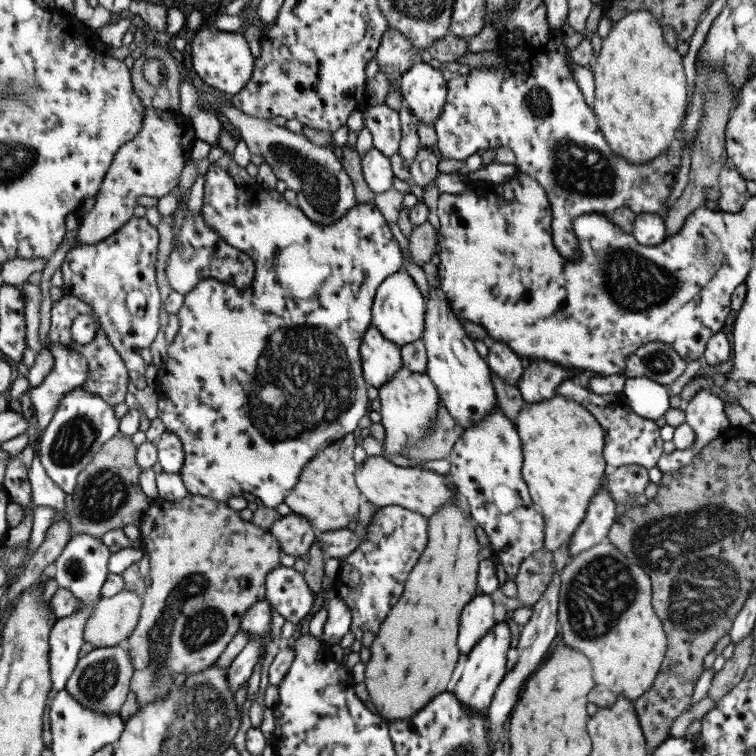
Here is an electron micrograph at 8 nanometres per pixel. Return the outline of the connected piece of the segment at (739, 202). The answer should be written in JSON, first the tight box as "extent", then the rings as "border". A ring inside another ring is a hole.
{"extent":[717,160,750,213],"border":[[[726,160],[727,164],[722,166],[718,174],[718,186],[721,198],[717,201],[718,208],[729,213],[742,210],[742,206],[749,200],[750,195],[746,189],[746,180],[738,169]]]}

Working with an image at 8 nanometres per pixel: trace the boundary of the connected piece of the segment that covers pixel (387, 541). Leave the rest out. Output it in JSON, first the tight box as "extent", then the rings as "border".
{"extent":[334,505,428,634],"border":[[[400,505],[378,507],[361,546],[343,557],[334,589],[352,614],[352,629],[377,634],[402,596],[404,584],[428,543],[428,518]]]}

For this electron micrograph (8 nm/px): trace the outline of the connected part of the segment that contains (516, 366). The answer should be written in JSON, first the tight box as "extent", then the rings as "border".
{"extent":[485,342,527,385],"border":[[[494,342],[485,357],[491,372],[502,378],[508,384],[517,385],[524,374],[527,360],[512,352],[510,346],[504,342]]]}

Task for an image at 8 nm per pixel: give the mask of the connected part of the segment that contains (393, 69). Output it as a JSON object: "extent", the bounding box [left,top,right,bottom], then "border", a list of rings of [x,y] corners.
{"extent":[377,29,421,81],"border":[[[386,29],[380,38],[377,54],[379,70],[391,81],[400,79],[415,63],[421,61],[418,50],[410,38],[406,38],[400,30]]]}

